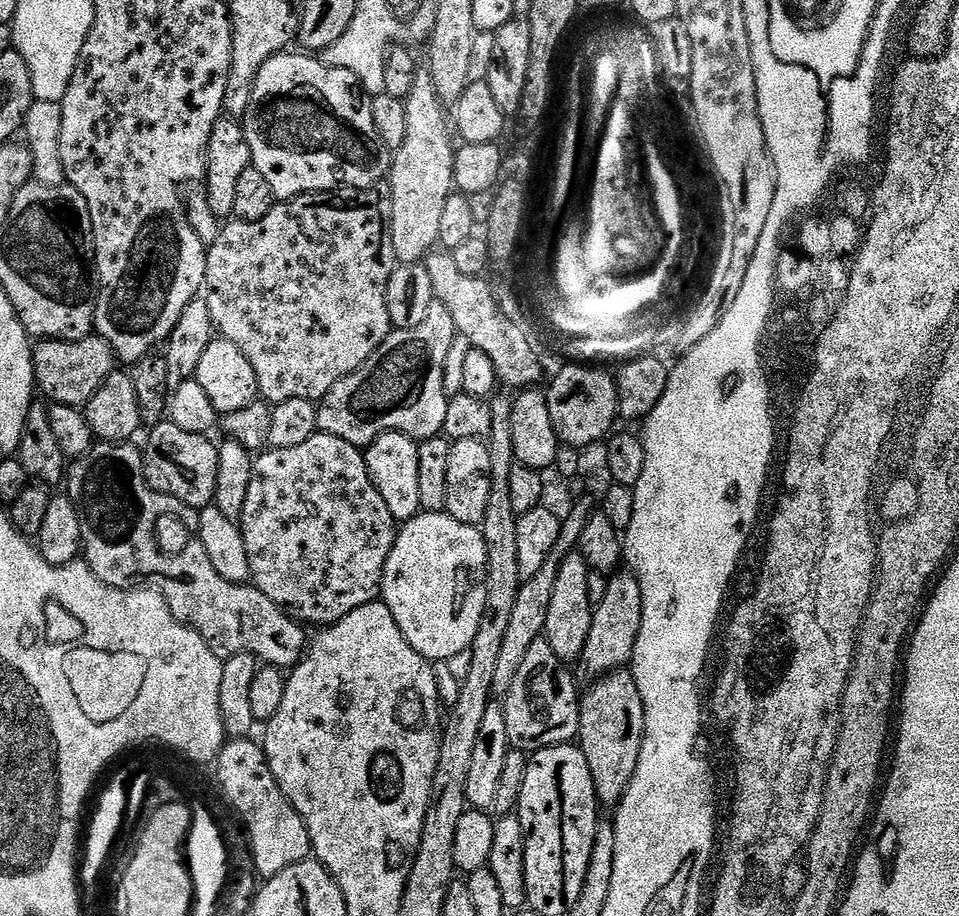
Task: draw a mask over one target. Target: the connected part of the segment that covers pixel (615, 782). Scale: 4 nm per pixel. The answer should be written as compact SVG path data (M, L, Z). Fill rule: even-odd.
M617 670L601 676L580 700L578 747L588 763L597 801L609 806L619 804L638 762L640 740L644 737L644 707L632 681L631 671Z

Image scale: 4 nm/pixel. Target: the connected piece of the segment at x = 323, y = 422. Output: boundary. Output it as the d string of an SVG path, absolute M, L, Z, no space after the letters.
M434 302L429 307L425 320L418 328L420 336L409 335L412 336L409 340L404 340L393 348L385 347L373 354L361 368L354 370L349 376L343 376L328 391L327 396L318 404L316 422L319 431L357 446L369 446L387 432L400 432L417 442L428 440L431 436L439 437L443 433L450 399L444 393L444 367L446 358L453 351L452 343L458 340L458 333L454 326L454 318L450 318L450 310L446 310L446 306L439 302Z

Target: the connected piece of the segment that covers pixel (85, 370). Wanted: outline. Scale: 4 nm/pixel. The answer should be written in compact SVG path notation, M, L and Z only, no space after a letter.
M73 338L49 340L35 345L32 353L32 369L35 387L56 406L84 406L99 388L109 383L114 353L105 340L99 338Z

